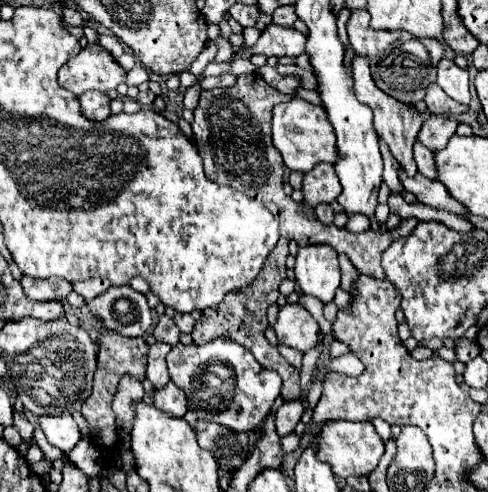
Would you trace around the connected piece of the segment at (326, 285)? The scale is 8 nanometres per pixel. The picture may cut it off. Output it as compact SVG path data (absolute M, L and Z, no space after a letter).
M324 244L298 248L296 254L296 284L300 292L318 298L322 304L334 300L336 290L340 288L340 268L338 254Z

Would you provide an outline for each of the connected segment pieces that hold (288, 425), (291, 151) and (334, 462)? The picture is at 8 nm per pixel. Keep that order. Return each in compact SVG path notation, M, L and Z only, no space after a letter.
M302 398L296 402L284 402L278 410L276 410L276 430L280 436L288 436L296 424L300 422L304 414L304 404Z
M296 96L296 106L276 106L272 110L272 142L284 158L284 166L298 172L310 172L318 162L336 160L336 136L322 106L314 106Z
M330 420L320 430L318 442L318 460L328 462L332 466L334 476L370 476L378 466L384 454L384 442L374 430L372 422L348 422L348 420Z

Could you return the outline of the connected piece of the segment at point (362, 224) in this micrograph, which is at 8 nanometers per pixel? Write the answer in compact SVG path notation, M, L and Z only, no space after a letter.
M354 214L354 216L348 216L348 222L346 222L344 228L346 228L348 232L364 232L364 230L370 228L370 224L368 224L366 216L362 216L362 214Z

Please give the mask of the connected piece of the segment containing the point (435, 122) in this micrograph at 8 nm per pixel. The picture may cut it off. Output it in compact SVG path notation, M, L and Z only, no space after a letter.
M430 116L428 120L424 120L422 130L418 132L418 142L430 148L432 152L438 152L448 144L450 136L456 134L456 126L458 126L456 118Z

